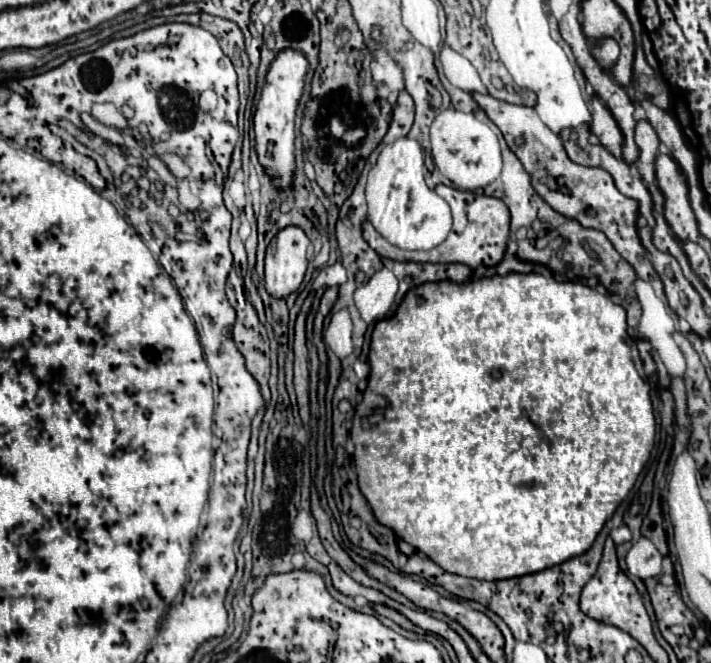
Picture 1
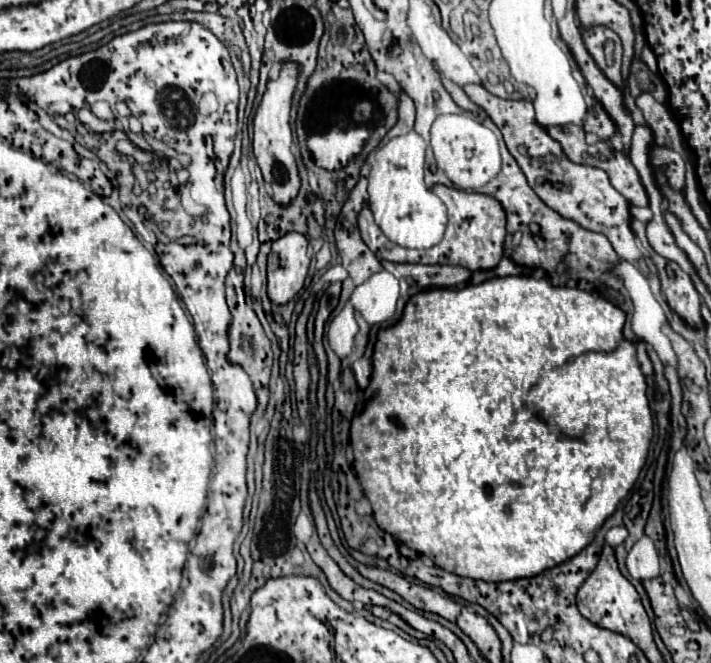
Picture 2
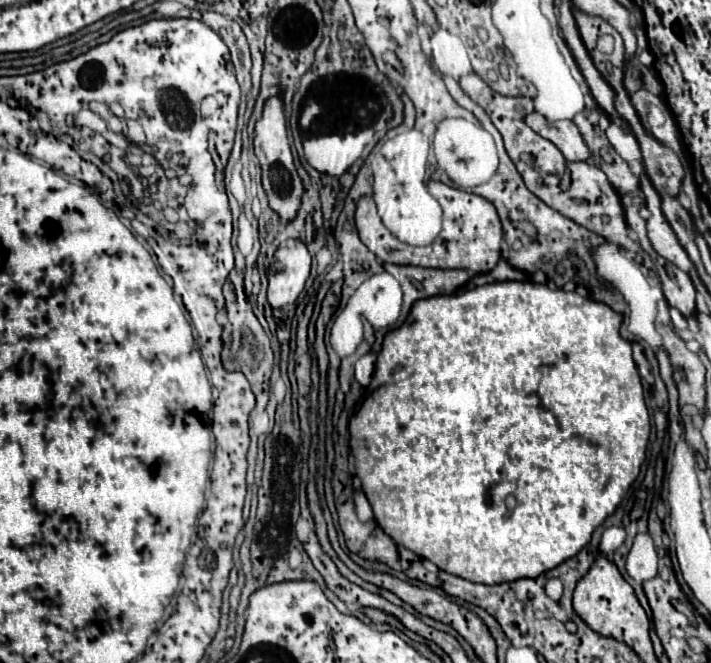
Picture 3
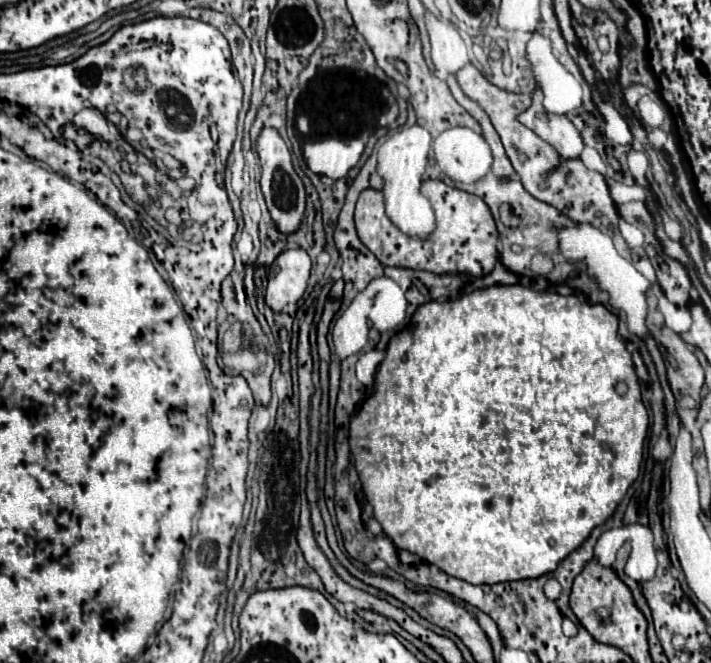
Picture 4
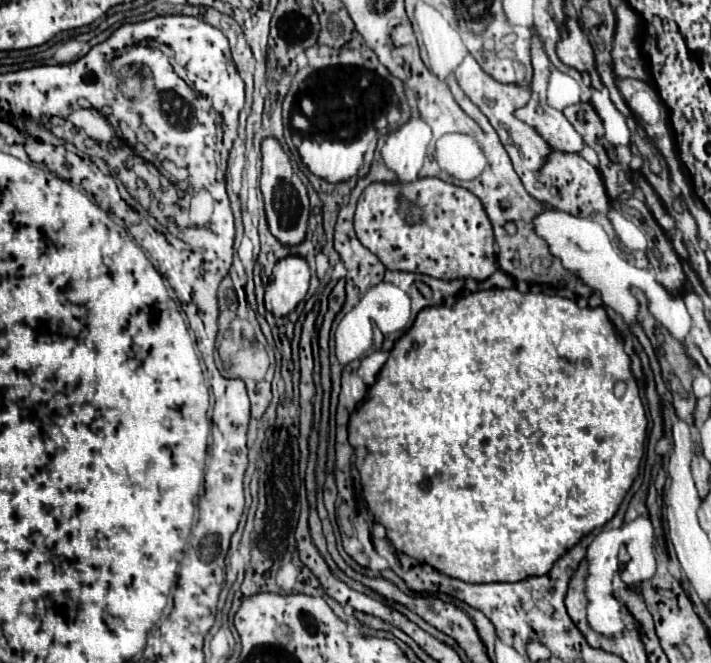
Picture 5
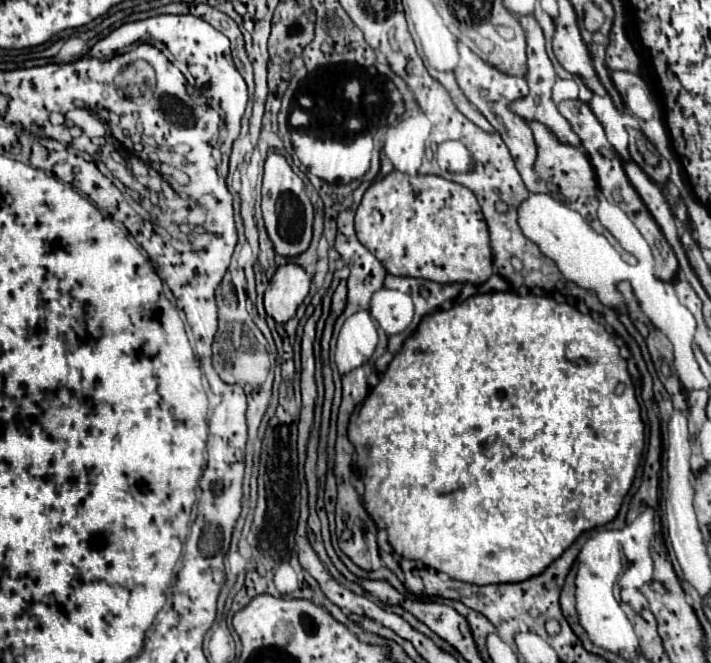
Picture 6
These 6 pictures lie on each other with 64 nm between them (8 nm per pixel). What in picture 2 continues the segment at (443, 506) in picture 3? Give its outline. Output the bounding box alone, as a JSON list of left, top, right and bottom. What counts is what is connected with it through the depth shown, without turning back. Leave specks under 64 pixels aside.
[350,276,654,582]

